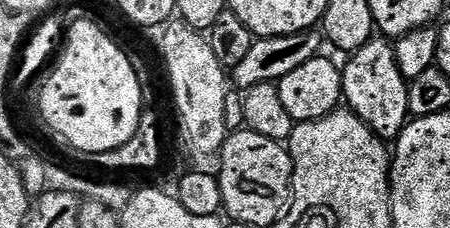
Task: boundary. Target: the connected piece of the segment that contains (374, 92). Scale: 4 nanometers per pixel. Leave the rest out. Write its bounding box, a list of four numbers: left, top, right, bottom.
[341,38,411,142]

